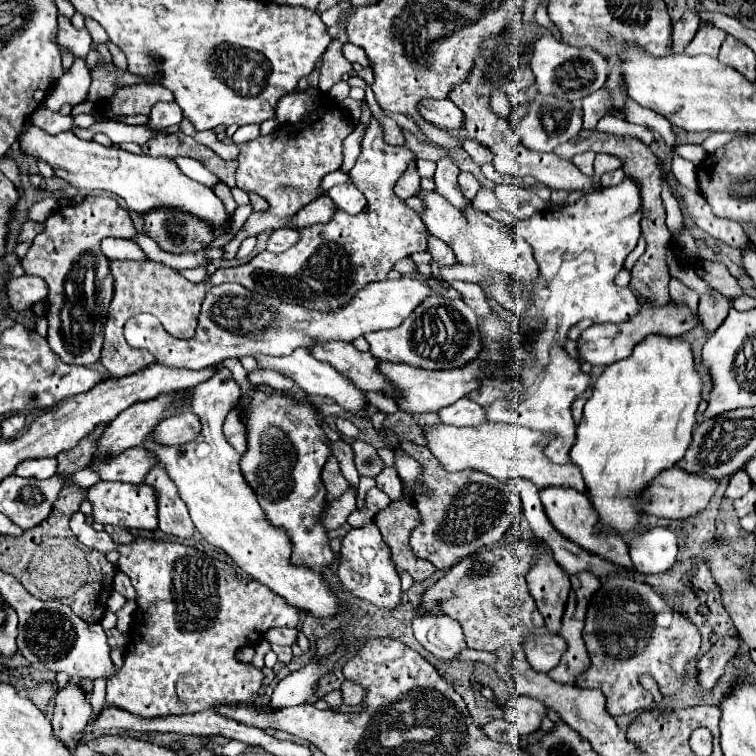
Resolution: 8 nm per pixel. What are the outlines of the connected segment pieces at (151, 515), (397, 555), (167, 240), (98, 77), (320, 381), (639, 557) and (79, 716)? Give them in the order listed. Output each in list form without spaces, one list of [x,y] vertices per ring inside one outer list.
[[[98,482],[88,488],[88,500],[92,502],[92,516],[100,524],[114,524],[122,528],[136,530],[156,530],[158,514],[156,514],[156,498],[154,492],[144,484],[124,484],[124,482]]]
[[[396,500],[378,512],[373,522],[392,552],[396,570],[406,570],[416,582],[422,582],[432,576],[436,568],[430,562],[416,558],[408,546],[412,526],[416,526],[418,520],[418,510],[410,500]]]
[[[150,210],[142,214],[146,234],[156,240],[156,244],[172,254],[196,252],[206,248],[216,234],[212,234],[212,226],[208,222],[200,222],[194,214],[184,214],[182,210]]]
[[[100,44],[96,50],[100,54],[100,60],[90,70],[92,82],[86,101],[98,102],[102,98],[110,98],[114,94],[116,86],[130,86],[130,84],[140,84],[142,82],[138,76],[132,76],[126,70],[118,70],[112,64],[110,52],[108,52],[108,48],[104,44]]]
[[[306,348],[294,350],[292,354],[288,354],[288,356],[278,356],[278,358],[268,358],[268,356],[256,356],[256,354],[254,354],[254,360],[258,362],[260,368],[264,368],[264,370],[266,370],[266,368],[272,368],[272,370],[280,372],[284,378],[290,378],[290,380],[292,380],[300,390],[304,390],[306,394],[332,398],[332,400],[336,400],[342,408],[346,408],[346,410],[350,410],[350,412],[358,412],[358,410],[362,410],[362,408],[368,404],[368,402],[364,400],[362,392],[360,392],[350,380],[346,380],[344,376],[340,376],[328,362],[320,362],[320,360],[316,360],[314,356],[310,356]]]
[[[652,528],[630,542],[630,558],[640,574],[668,572],[676,562],[676,534],[668,528]]]
[[[68,680],[56,696],[56,708],[52,714],[52,728],[56,738],[60,738],[60,742],[64,742],[64,746],[74,752],[78,744],[78,734],[84,732],[90,716],[92,706],[86,700],[84,692],[74,680]]]

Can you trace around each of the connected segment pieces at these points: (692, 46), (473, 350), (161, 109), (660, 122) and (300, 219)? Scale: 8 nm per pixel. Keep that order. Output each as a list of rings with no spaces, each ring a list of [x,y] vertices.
[[[702,22],[700,28],[698,28],[698,32],[696,32],[696,36],[694,36],[694,40],[686,46],[684,52],[686,52],[688,56],[708,54],[708,56],[716,58],[726,36],[728,36],[728,34],[726,34],[724,30],[720,30],[720,28],[716,28],[714,24]]]
[[[440,294],[426,298],[400,328],[380,332],[376,330],[372,334],[364,334],[364,338],[368,340],[370,354],[374,358],[388,362],[406,362],[410,366],[428,370],[462,368],[472,362],[482,350],[476,314],[462,300],[450,300]]]
[[[160,102],[150,112],[148,126],[152,130],[162,130],[168,126],[176,126],[182,122],[182,110],[174,102]]]
[[[628,100],[628,102],[624,102],[624,116],[626,116],[626,120],[630,120],[634,124],[648,126],[650,130],[658,132],[666,140],[668,146],[674,146],[674,132],[672,132],[670,122],[664,120],[662,116],[658,116],[656,112],[642,108],[642,106],[636,106],[636,102]]]
[[[322,194],[320,198],[314,200],[314,204],[308,204],[298,212],[298,216],[292,220],[292,228],[304,228],[318,222],[328,222],[334,212],[336,204],[326,194]]]

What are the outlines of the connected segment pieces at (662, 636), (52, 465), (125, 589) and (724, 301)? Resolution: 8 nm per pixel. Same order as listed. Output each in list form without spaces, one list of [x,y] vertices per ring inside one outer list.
[[[624,576],[610,578],[592,596],[588,606],[582,638],[590,654],[590,666],[582,672],[582,688],[602,690],[612,716],[650,710],[654,698],[640,684],[642,674],[654,678],[662,696],[680,694],[686,686],[686,665],[700,650],[700,632],[696,626],[694,642],[682,642],[686,628],[686,618],[670,608],[650,584]]]
[[[40,458],[40,460],[26,460],[16,468],[16,476],[24,478],[50,478],[58,470],[56,458]]]
[[[118,570],[118,574],[116,574],[116,578],[114,578],[114,590],[116,592],[120,592],[126,600],[134,600],[136,598],[136,590],[134,590],[134,586],[130,584],[130,578],[124,574],[124,572],[120,572]]]
[[[714,292],[714,294],[706,294],[706,296],[700,296],[700,306],[698,306],[698,314],[700,314],[700,326],[704,326],[706,334],[712,334],[720,324],[722,320],[726,318],[728,314],[728,298],[724,298],[720,292]]]

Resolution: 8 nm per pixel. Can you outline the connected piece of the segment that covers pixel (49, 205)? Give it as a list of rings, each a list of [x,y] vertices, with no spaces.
[[[55,198],[43,199],[35,203],[29,210],[28,219],[35,222],[44,222],[59,204]]]

